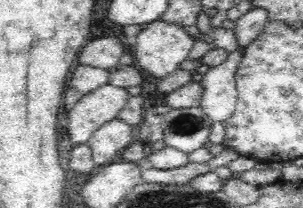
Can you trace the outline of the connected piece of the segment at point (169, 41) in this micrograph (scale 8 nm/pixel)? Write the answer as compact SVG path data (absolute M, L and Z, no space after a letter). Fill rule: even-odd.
M163 18L143 24L132 41L136 65L163 80L179 70L195 40L181 24L166 23Z

